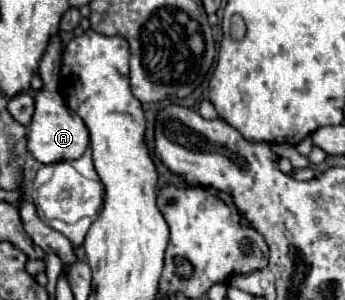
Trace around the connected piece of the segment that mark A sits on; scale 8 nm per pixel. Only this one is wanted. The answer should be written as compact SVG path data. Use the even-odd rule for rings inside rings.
M54 37L46 49L46 55L40 63L40 77L44 81L42 91L38 91L34 95L36 101L36 111L30 123L30 131L28 131L28 151L34 155L34 159L38 163L58 163L58 161L72 161L82 157L82 153L86 151L88 143L90 143L90 135L88 129L84 125L84 121L66 105L66 101L62 99L60 91L58 91L58 77L60 73L60 61L62 61L62 47L60 47L60 39Z

